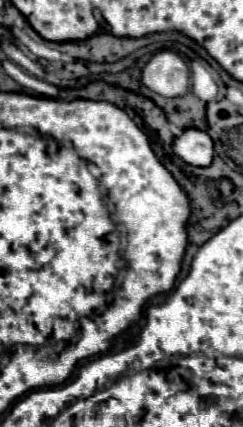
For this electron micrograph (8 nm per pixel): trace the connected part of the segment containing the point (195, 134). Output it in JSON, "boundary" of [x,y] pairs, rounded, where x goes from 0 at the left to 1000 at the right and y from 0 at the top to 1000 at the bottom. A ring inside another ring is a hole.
{"boundary":[[[761,302],[712,335],[720,358],[778,386],[860,386],[877,372],[877,330],[844,307],[819,302]]]}

